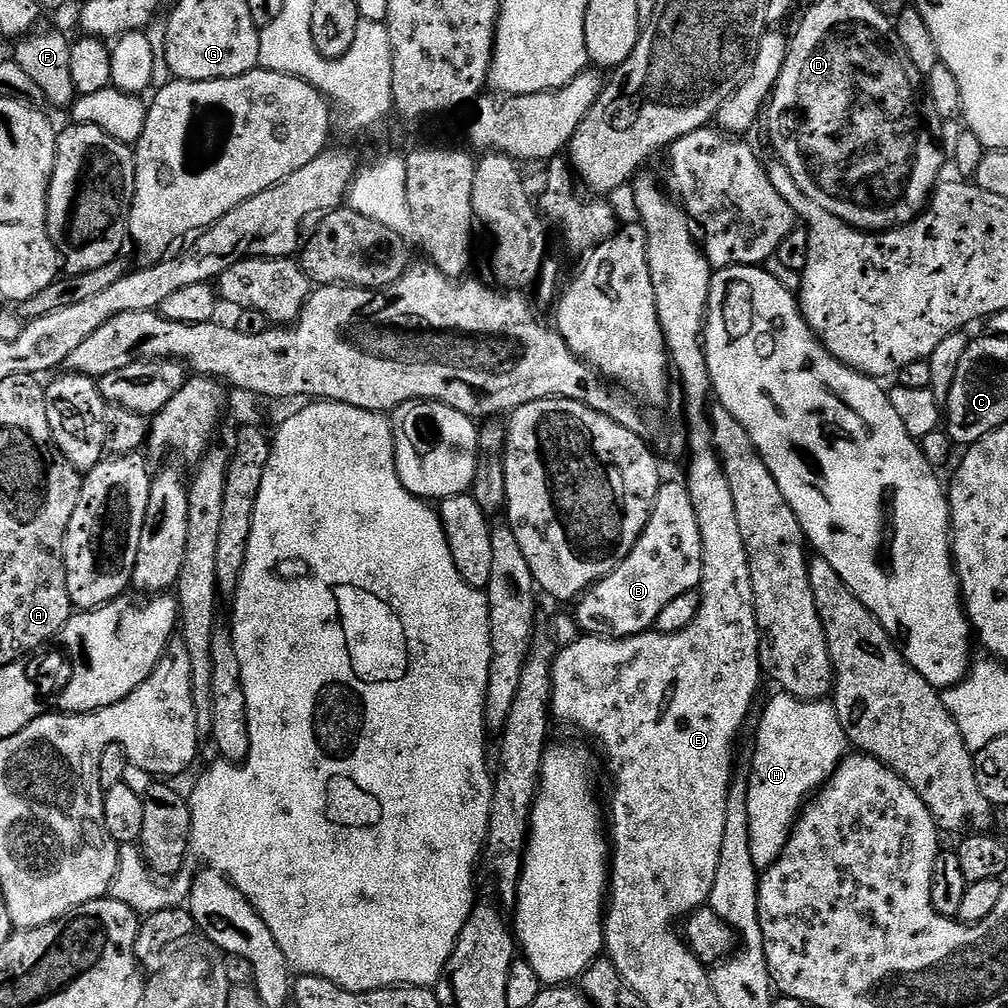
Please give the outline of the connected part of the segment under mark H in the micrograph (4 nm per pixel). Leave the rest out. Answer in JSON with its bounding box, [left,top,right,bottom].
[749,690,850,870]

